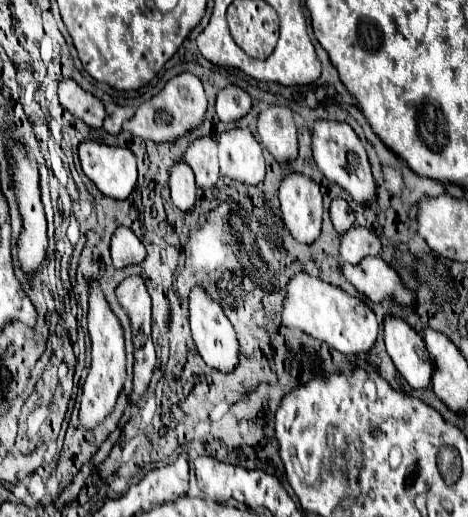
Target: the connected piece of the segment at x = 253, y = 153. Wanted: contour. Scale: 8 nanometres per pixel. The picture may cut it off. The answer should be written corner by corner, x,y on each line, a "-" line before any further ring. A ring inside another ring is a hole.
247,127
225,131
217,139
221,173
229,179
257,185
265,177
265,157
259,141

